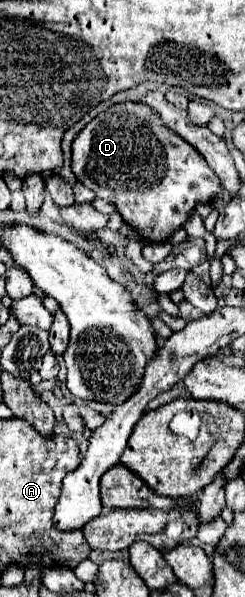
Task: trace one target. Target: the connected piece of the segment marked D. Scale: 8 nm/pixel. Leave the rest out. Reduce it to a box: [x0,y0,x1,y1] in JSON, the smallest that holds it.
[72,101,222,243]

